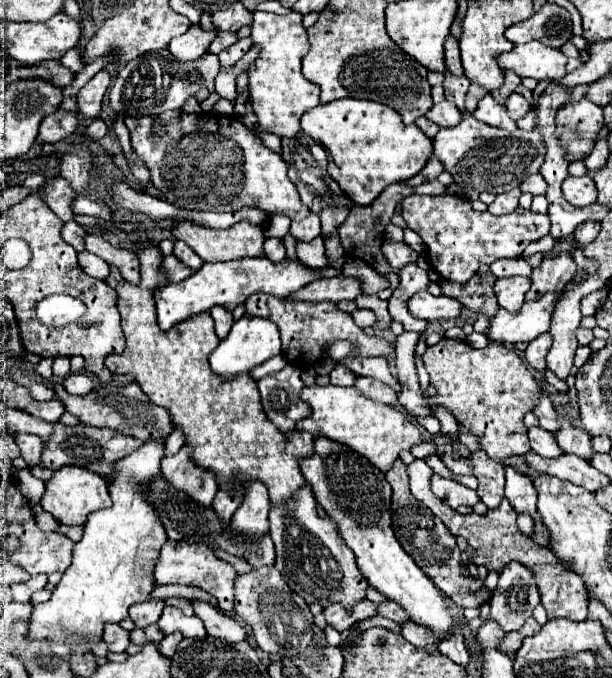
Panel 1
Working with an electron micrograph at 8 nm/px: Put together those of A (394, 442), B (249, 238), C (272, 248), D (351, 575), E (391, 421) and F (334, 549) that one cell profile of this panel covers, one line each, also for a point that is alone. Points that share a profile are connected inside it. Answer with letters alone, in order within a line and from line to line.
A E
B
C
D F

